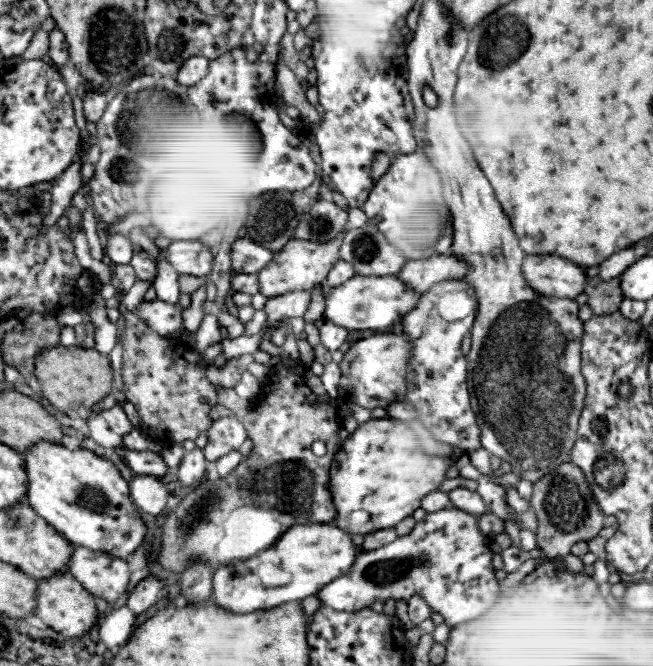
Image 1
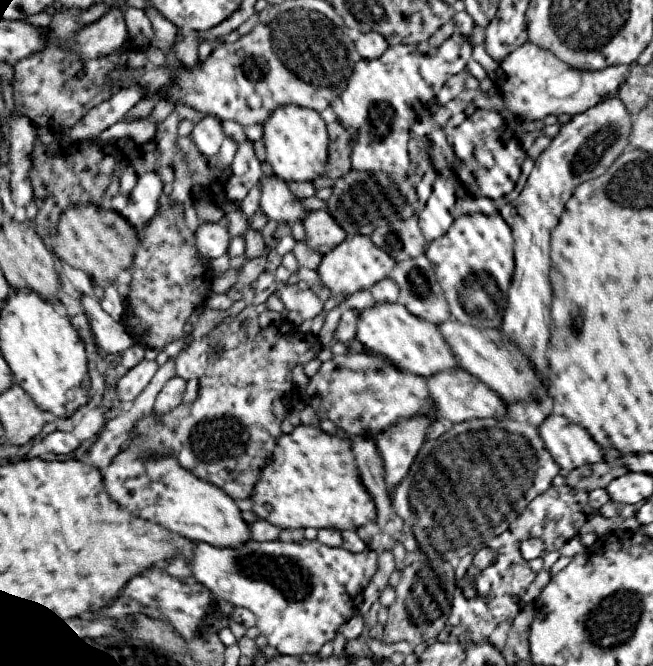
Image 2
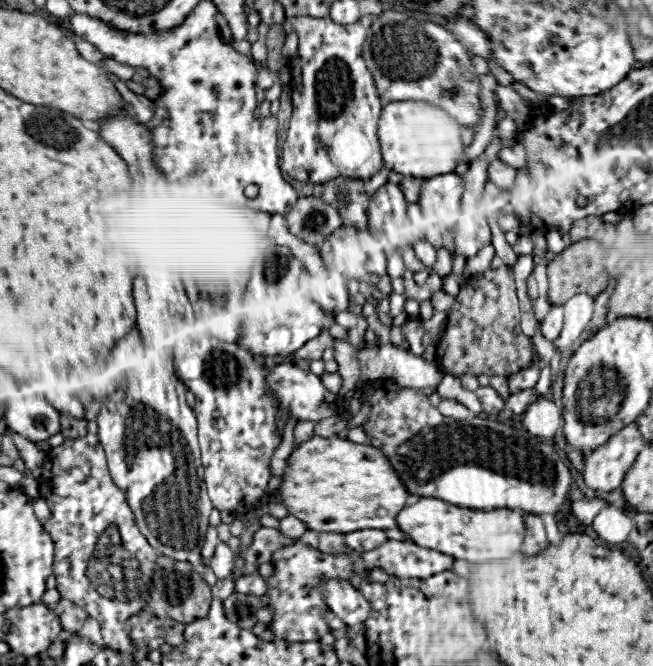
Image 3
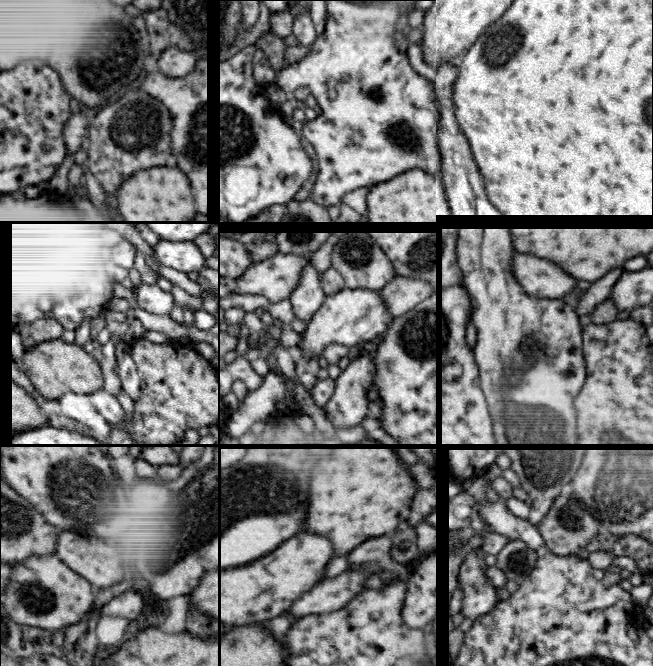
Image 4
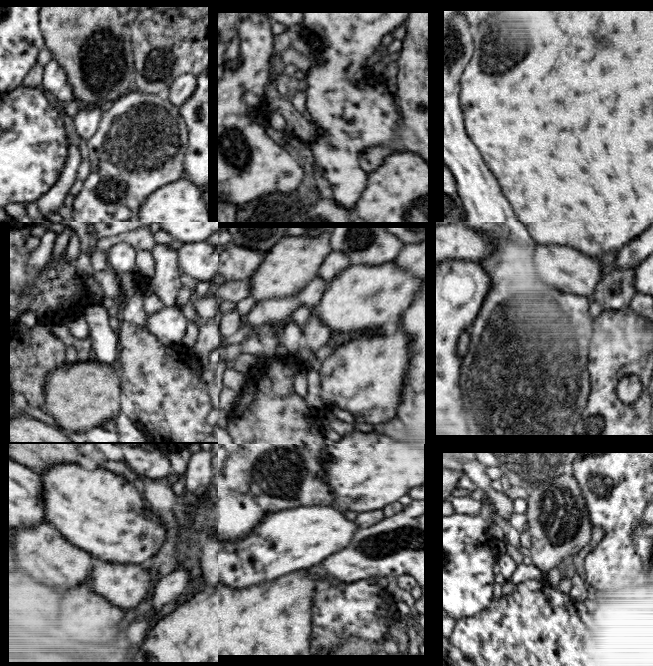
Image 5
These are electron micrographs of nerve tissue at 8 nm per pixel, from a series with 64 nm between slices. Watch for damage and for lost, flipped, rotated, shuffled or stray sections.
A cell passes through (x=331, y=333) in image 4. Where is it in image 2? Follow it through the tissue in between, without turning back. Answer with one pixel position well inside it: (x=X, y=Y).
(x=416, y=346)

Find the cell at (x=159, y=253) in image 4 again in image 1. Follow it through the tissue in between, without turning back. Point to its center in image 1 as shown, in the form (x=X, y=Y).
(x=191, y=258)

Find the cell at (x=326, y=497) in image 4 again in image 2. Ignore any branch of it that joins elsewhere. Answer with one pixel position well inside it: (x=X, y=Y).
(x=314, y=483)

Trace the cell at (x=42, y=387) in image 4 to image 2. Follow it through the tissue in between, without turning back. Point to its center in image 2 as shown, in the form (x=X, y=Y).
(x=97, y=242)

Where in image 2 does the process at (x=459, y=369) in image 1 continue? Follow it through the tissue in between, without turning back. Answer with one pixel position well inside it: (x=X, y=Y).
(x=457, y=397)

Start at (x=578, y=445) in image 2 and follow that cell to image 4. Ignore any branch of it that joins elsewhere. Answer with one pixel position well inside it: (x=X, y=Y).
(x=539, y=277)

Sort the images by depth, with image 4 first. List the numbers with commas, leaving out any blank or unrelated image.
4, 3, 1, 5, 2

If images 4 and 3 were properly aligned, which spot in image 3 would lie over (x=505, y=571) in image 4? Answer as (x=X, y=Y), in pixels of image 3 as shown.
(x=260, y=611)

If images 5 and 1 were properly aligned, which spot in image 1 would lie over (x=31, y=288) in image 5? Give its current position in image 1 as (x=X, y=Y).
(x=29, y=276)

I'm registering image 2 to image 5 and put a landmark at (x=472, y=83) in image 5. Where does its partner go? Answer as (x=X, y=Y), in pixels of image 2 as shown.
(x=588, y=197)

